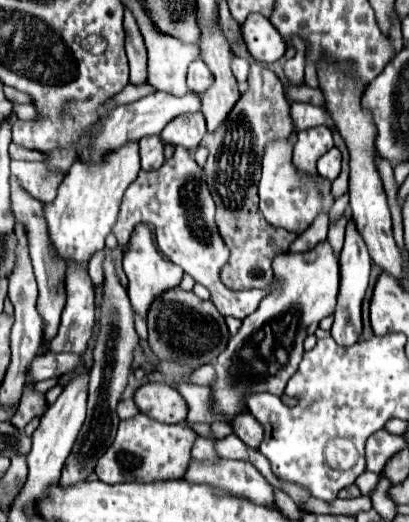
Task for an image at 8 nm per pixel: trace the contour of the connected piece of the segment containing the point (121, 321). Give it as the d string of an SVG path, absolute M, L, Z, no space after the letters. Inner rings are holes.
M111 250L105 252L103 262L103 300L101 300L101 312L99 312L99 332L93 348L93 368L91 368L91 380L89 380L89 404L87 404L87 420L77 436L77 442L67 456L61 472L61 484L75 484L85 480L93 468L97 458L105 454L109 444L115 440L115 432L119 426L117 416L117 404L121 400L121 394L127 386L127 378L133 372L133 354L139 342L139 336L135 332L135 318L133 308L127 296L125 286L119 280L119 274L115 270L113 254Z

